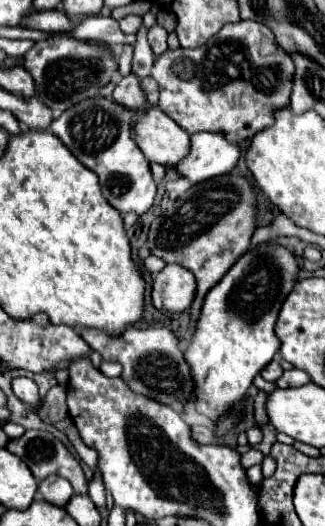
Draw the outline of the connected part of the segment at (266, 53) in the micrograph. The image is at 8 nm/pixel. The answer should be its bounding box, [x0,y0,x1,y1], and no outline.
[152,21,294,141]

